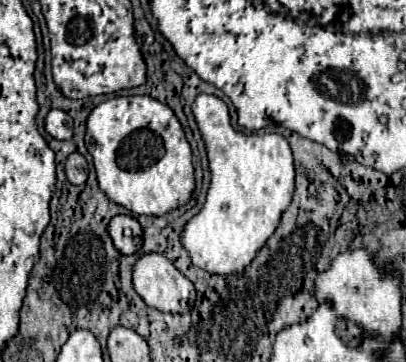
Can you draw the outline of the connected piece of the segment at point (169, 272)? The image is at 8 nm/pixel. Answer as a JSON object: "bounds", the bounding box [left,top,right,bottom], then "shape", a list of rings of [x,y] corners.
{"bounds":[133,253,195,313],"shape":[[[159,253],[139,257],[133,269],[133,285],[149,307],[163,313],[185,313],[183,301],[195,301],[193,283]]]}

